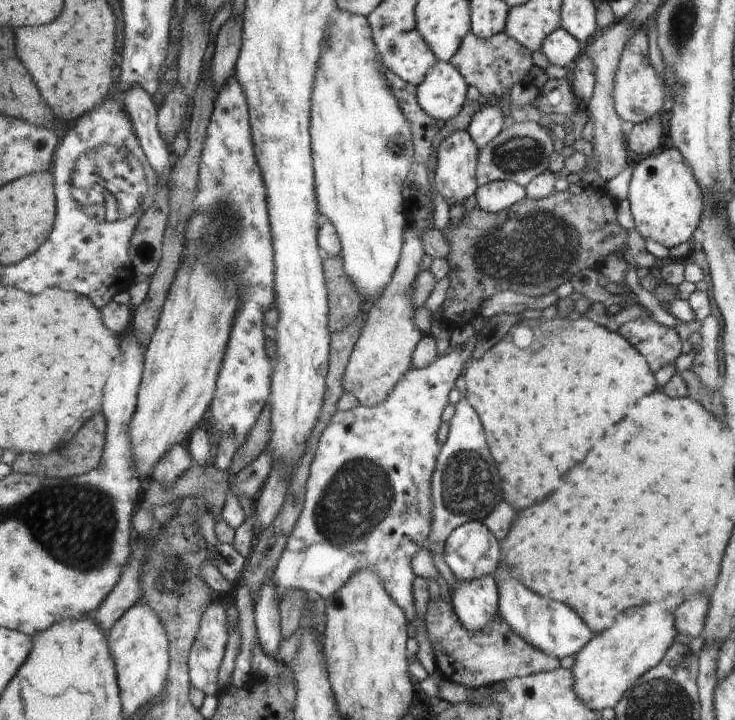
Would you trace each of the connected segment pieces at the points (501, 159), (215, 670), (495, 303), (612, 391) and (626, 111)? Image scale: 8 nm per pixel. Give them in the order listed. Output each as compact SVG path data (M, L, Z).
M514 122L502 130L483 150L479 150L478 184L483 186L497 181L518 183L526 187L536 176L549 169L549 158L553 153L554 137L535 122Z
M217 596L208 609L204 610L203 623L191 655L187 661L190 668L191 686L205 696L218 692L218 676L224 659L224 648L228 640L228 616L222 604L224 598Z
M504 291L496 293L483 303L483 318L495 316L498 313L520 314L528 309L548 309L557 304L558 296L555 292L542 297L530 297L523 293L514 293L513 291Z
M586 316L564 326L556 320L532 320L531 330L534 340L528 348L520 350L509 332L481 358L471 361L463 373L465 398L480 410L480 418L488 426L488 447L492 446L491 454L496 454L495 462L500 462L499 474L504 474L504 500L516 510L542 502L548 494L562 488L564 474L584 460L596 440L612 424L620 422L630 406L656 388L646 356L619 333L609 332Z
M640 29L636 30L630 40L628 40L627 46L623 49L621 58L619 59L619 66L615 76L615 86L613 88L613 108L617 113L617 116L626 122L631 122L633 125L641 124L652 119L654 114L658 115L658 112L662 110L664 106L664 82L662 82L662 76L652 68L650 60L648 60L648 38L644 32L639 32Z

